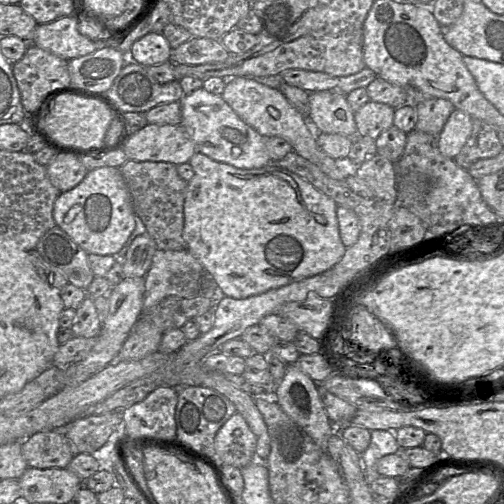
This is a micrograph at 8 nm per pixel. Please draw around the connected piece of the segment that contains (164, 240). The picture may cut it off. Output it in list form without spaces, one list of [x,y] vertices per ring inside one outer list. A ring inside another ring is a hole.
[[[128,160],[120,168],[120,172],[130,193],[134,213],[142,220],[146,233],[155,241],[157,249],[171,251],[185,249],[184,200],[188,182],[179,176],[177,165]]]

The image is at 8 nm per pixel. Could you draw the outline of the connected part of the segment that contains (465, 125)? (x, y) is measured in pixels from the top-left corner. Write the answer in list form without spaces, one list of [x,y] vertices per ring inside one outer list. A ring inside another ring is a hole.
[[[459,109],[449,116],[438,135],[438,148],[445,157],[454,159],[464,147],[472,131],[472,117]]]

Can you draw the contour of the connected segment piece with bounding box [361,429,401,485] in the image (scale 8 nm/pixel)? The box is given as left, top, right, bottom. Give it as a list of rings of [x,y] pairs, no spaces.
[[[398,429],[373,430],[367,449],[361,454],[364,475],[370,485],[381,475],[377,471],[377,462],[380,458],[394,453],[400,453],[400,446],[395,438]]]

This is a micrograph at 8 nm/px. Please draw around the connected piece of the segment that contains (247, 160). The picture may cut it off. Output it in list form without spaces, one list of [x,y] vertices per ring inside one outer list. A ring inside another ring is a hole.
[[[201,87],[184,95],[179,102],[182,109],[181,125],[198,152],[240,169],[261,168],[273,162],[267,151],[267,138],[246,124],[221,95],[212,94]]]

